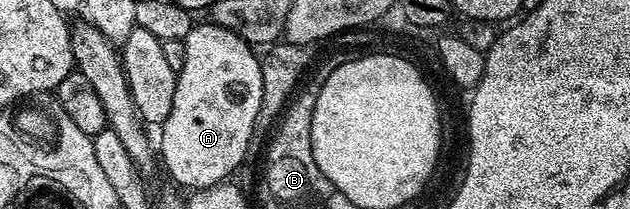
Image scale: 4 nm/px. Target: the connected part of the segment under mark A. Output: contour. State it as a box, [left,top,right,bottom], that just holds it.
[159,21,264,191]

